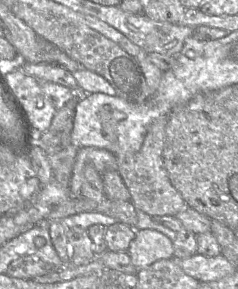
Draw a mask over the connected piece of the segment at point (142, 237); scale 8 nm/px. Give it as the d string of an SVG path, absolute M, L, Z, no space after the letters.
M154 229L136 230L135 238L130 243L127 253L138 271L158 260L174 257L172 241Z

